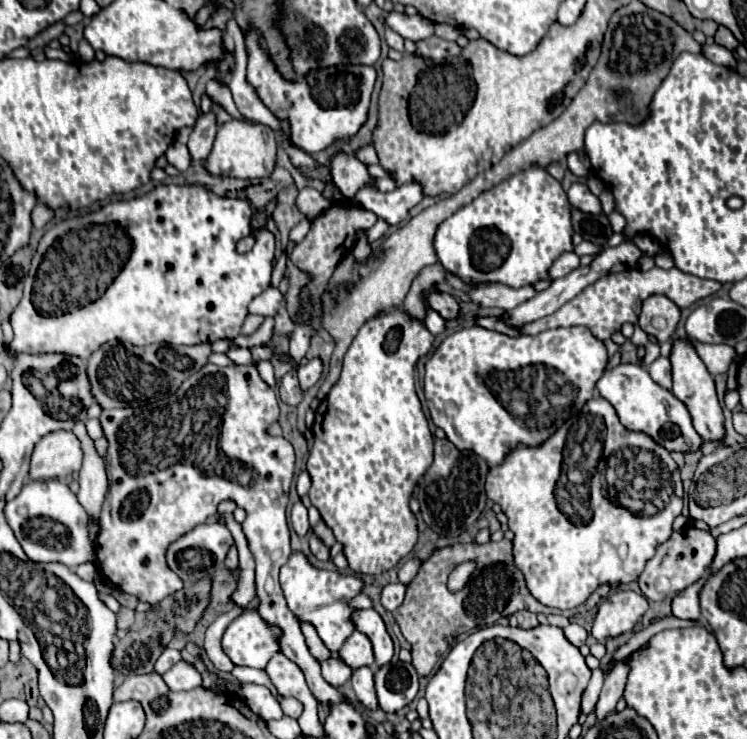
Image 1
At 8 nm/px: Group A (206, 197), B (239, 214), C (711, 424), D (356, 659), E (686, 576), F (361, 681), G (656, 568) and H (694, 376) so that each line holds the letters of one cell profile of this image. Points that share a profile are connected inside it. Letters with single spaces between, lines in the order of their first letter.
A B
C H
D
E G
F

